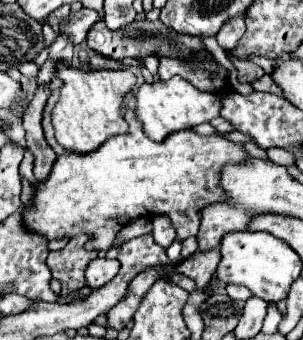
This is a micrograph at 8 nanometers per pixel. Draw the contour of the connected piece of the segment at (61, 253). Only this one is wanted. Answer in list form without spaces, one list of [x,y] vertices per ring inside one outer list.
[[[86,233],[76,235],[68,241],[68,245],[64,249],[50,251],[50,255],[48,255],[46,263],[52,271],[52,277],[62,283],[62,291],[60,291],[62,297],[68,297],[74,291],[86,287],[84,271],[86,271],[88,263],[98,257],[96,249],[94,251],[84,251],[82,249],[88,239],[92,241],[92,237],[88,237]]]

